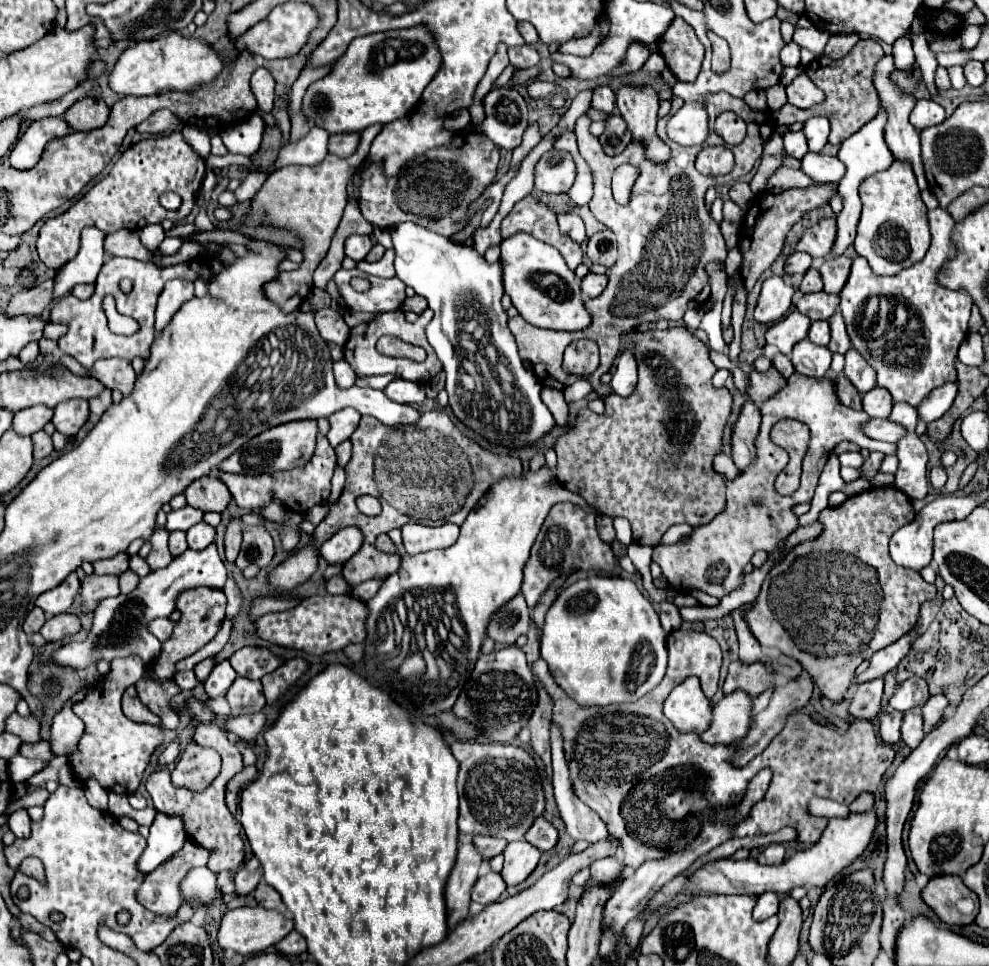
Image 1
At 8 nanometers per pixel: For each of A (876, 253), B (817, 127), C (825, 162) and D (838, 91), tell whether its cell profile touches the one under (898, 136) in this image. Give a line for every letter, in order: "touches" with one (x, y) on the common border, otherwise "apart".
A: touches (912, 170)
B: apart
C: apart
D: touches (875, 85)

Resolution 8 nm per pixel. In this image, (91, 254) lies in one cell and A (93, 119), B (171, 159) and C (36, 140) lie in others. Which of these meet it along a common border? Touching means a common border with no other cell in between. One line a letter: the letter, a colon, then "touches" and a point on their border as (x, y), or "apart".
A: apart
B: touches (80, 240)
C: apart

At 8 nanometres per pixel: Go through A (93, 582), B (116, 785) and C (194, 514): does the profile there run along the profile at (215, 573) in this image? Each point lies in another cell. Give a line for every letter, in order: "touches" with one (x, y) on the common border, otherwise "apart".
A: touches (103, 598)
B: touches (131, 656)
C: apart

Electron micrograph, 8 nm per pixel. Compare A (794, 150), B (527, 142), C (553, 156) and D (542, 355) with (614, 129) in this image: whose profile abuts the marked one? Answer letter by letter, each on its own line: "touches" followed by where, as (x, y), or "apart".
A: apart
B: apart
C: apart
D: touches (611, 155)

